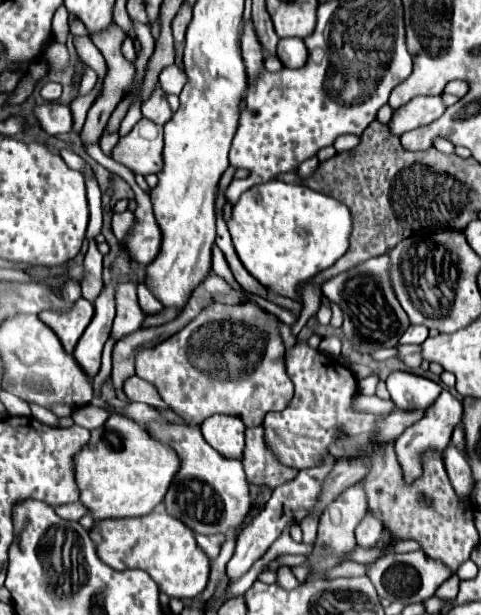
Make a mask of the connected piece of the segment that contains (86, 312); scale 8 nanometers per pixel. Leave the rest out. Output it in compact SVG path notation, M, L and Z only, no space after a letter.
M79 298L69 310L43 310L39 312L39 318L59 336L63 348L73 352L83 330L93 318L93 304L85 298Z

